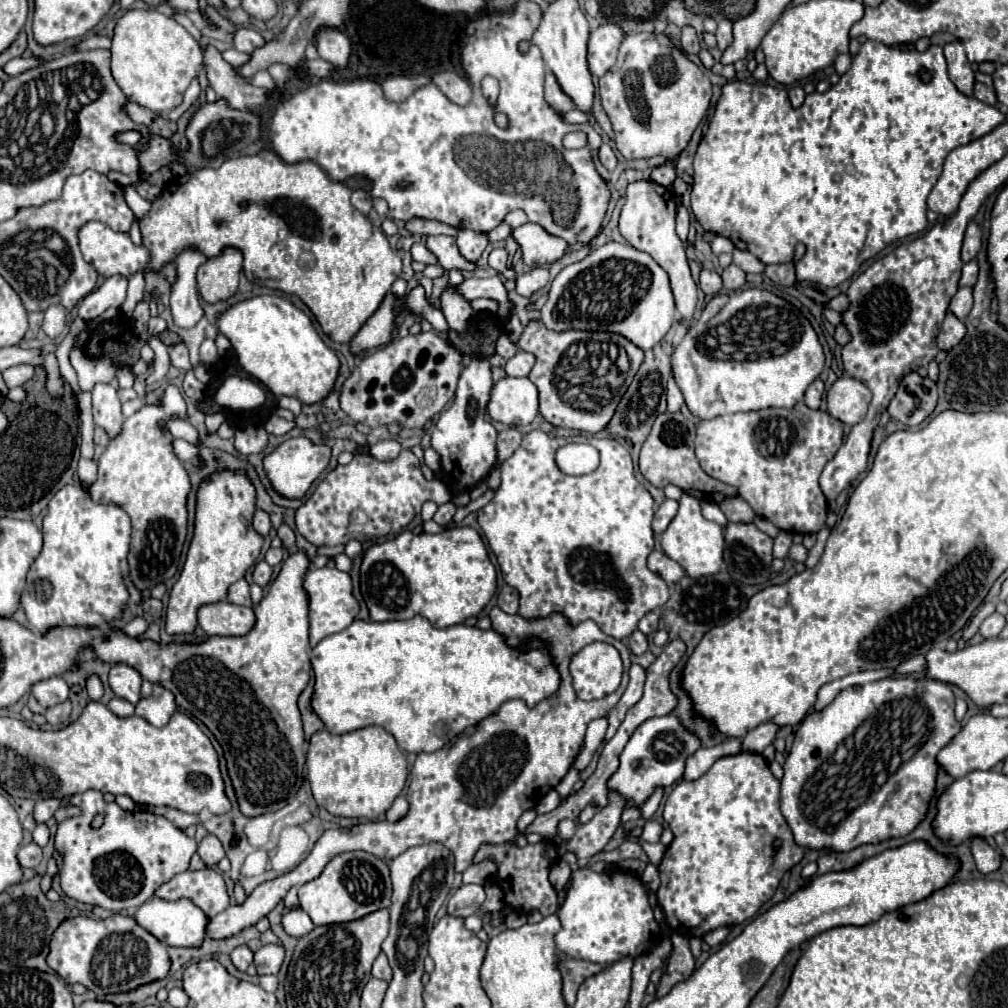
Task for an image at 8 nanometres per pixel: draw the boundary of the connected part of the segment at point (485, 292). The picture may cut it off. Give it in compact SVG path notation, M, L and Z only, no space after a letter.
M497 275L489 279L465 279L463 285L459 285L459 293L463 293L463 297L467 299L489 297L489 299L499 301L499 317L503 319L509 317L511 307L513 307L513 303L507 297L507 289Z

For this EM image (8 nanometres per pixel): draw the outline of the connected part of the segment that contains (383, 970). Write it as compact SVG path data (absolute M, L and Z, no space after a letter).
M381 953L381 955L375 959L373 969L371 969L371 975L377 977L377 979L383 979L383 981L387 981L387 983L391 981L393 971L391 971L391 967L389 967L389 963L387 963L387 955L385 955L385 953Z

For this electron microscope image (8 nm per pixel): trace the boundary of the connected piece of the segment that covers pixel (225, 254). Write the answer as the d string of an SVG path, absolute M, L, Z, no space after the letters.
M225 247L217 257L207 259L197 269L199 295L209 303L229 299L237 291L241 265L243 255L235 247Z

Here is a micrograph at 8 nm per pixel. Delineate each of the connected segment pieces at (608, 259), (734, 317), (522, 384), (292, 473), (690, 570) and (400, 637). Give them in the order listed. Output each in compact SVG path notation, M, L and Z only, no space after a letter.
M605 243L583 261L565 267L551 283L549 299L541 309L547 329L611 331L627 337L641 349L653 349L677 317L669 277L655 259L629 243Z
M743 289L717 293L703 309L697 325L689 329L673 351L673 377L685 397L685 403L699 419L715 419L737 411L755 411L769 407L793 407L803 401L803 393L815 381L823 367L825 355L819 337L807 317L789 301L765 289Z
M505 377L493 387L487 413L505 425L529 425L539 415L539 391L527 377Z
M291 437L263 457L263 471L269 477L271 487L279 495L287 499L301 499L309 491L313 481L327 469L329 459L331 459L331 447L317 445L307 437Z
M683 495L679 499L679 511L675 519L669 523L669 527L661 535L661 547L665 555L669 555L673 561L677 561L687 571L687 575L691 577L711 575L711 573L717 573L723 563L723 549L725 549L723 527L719 527L713 521L707 521L701 515L699 499L691 495Z
M421 615L407 621L383 623L357 619L347 629L319 641L311 651L310 662L315 673L311 707L329 733L341 735L361 727L379 725L397 739L397 745L403 751L409 753L431 753L441 749L465 727L477 725L509 699L523 699L533 707L559 689L559 673L551 665L551 657L541 641L527 641L527 645L517 651L511 649L493 629L483 631L467 625L437 629Z

